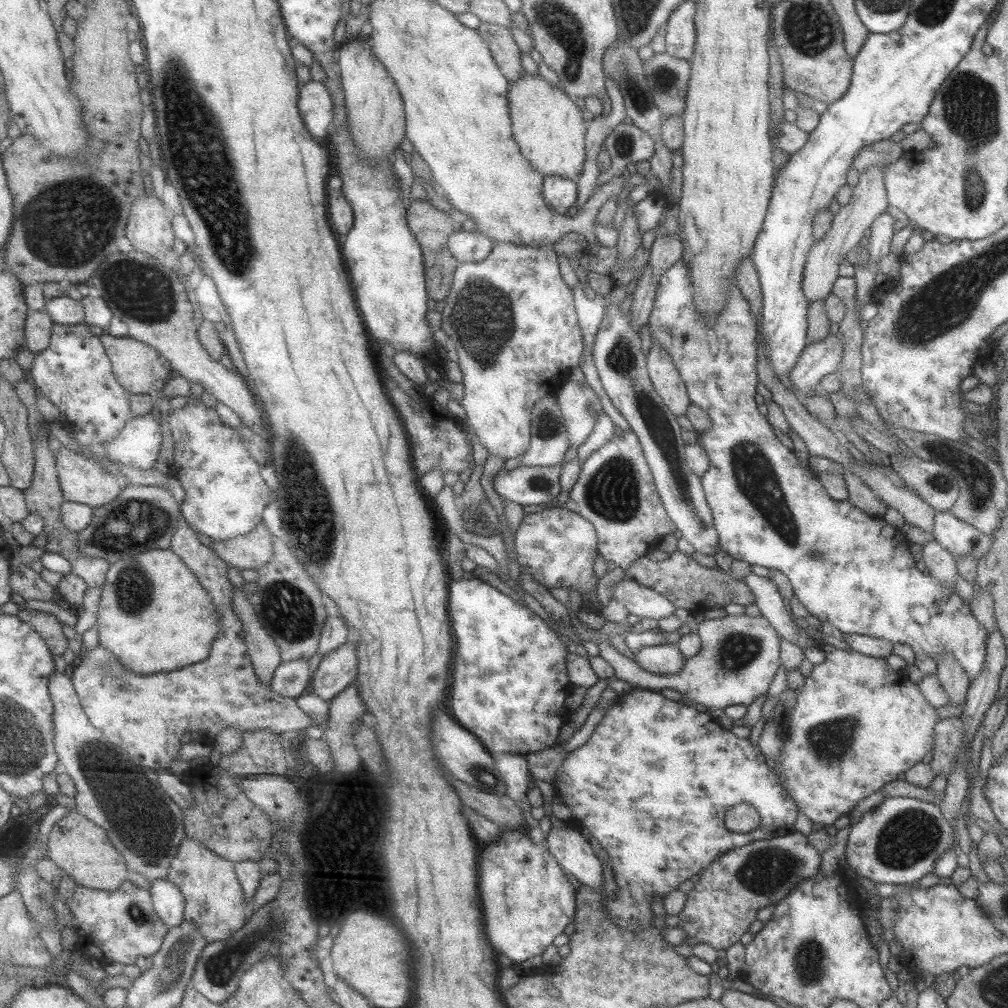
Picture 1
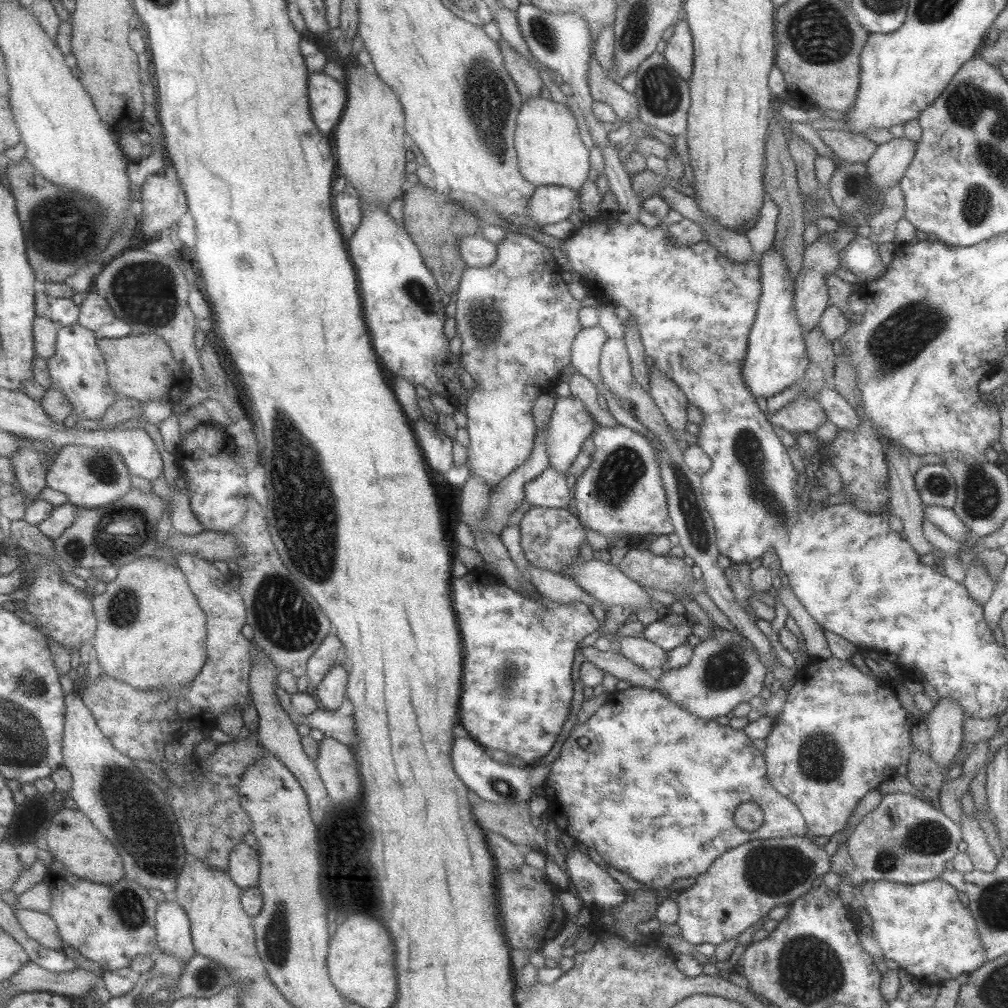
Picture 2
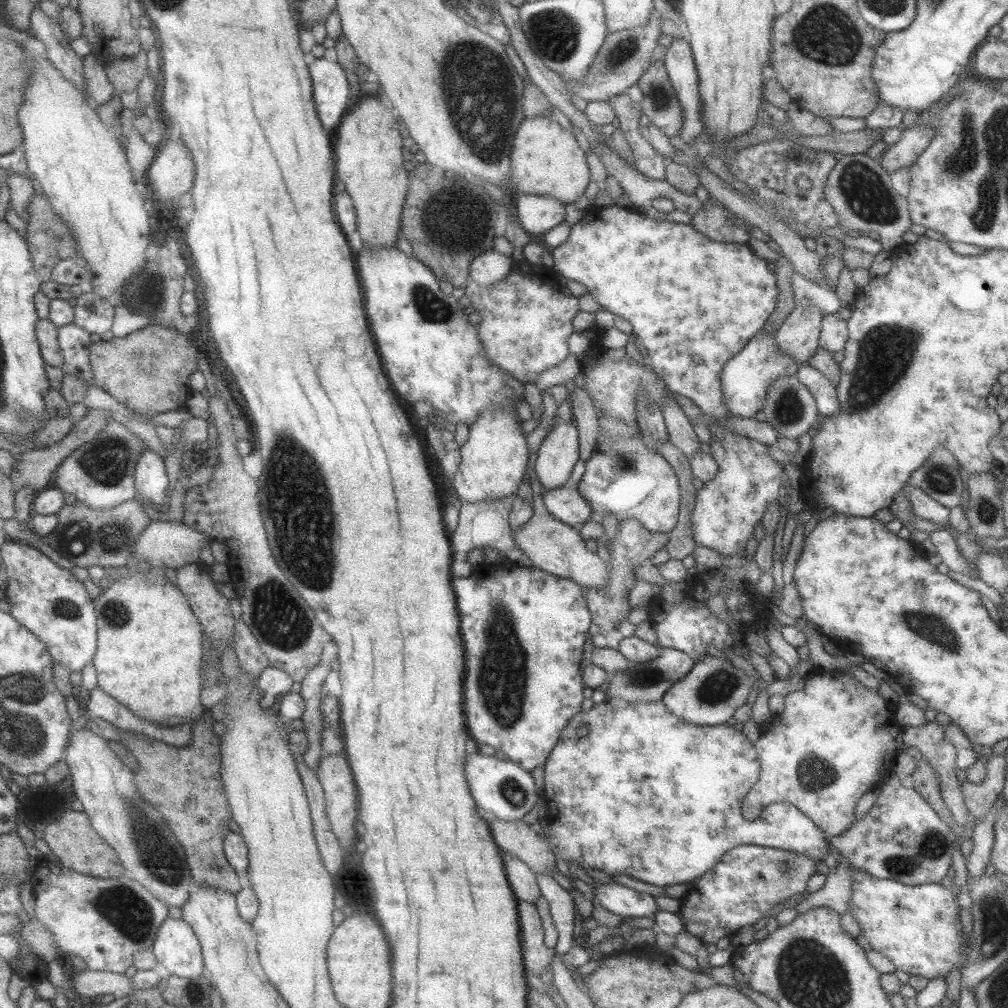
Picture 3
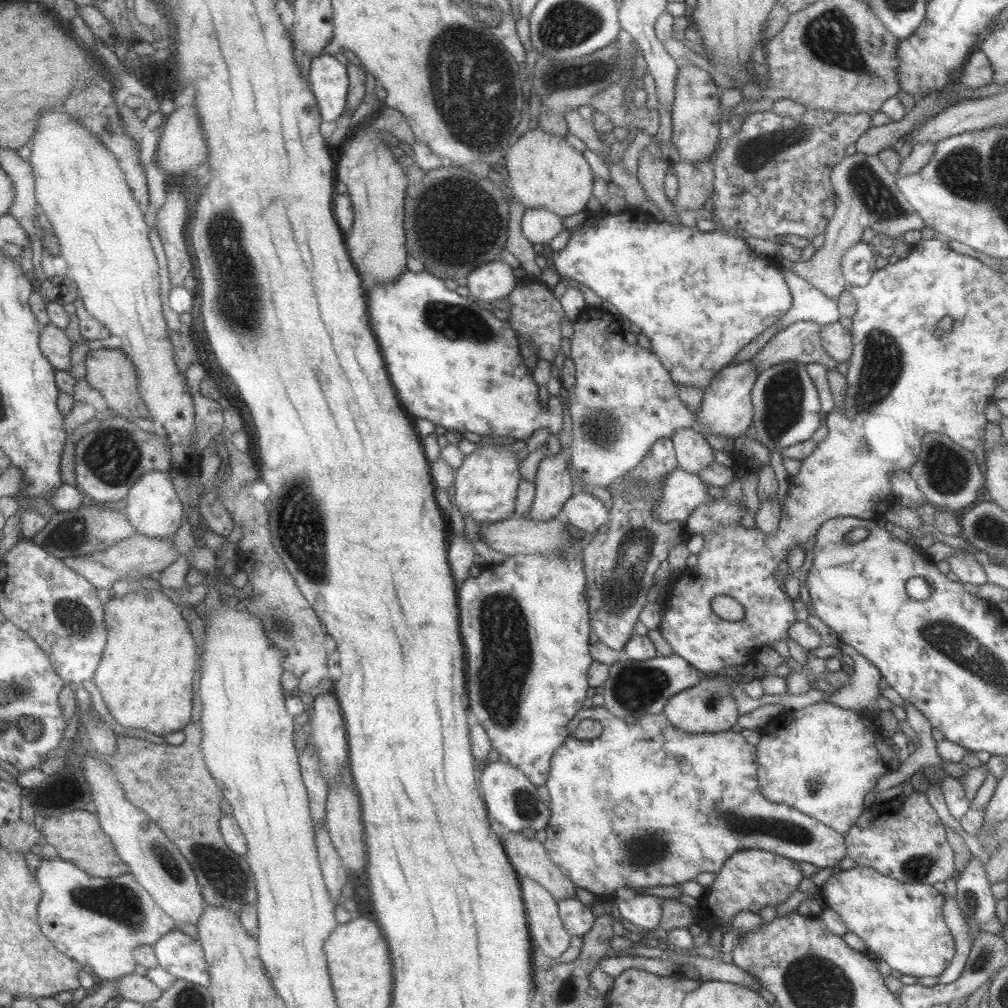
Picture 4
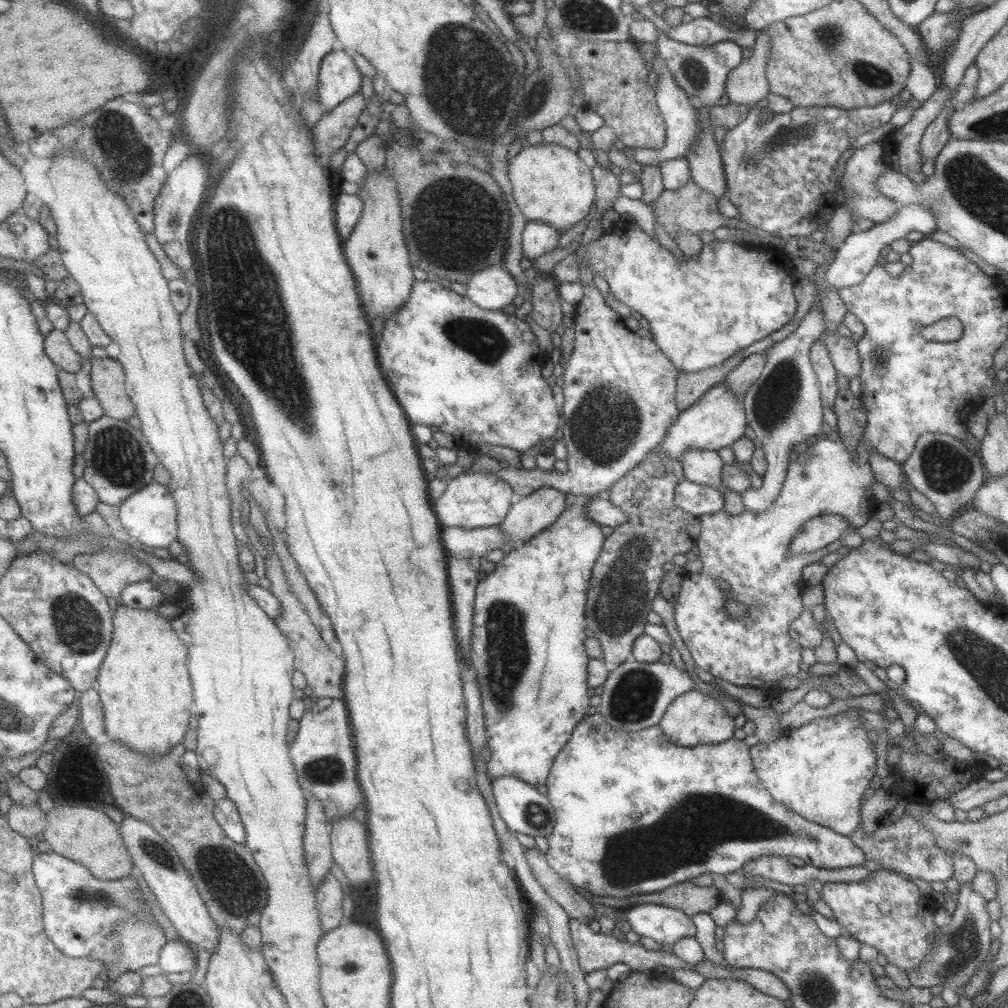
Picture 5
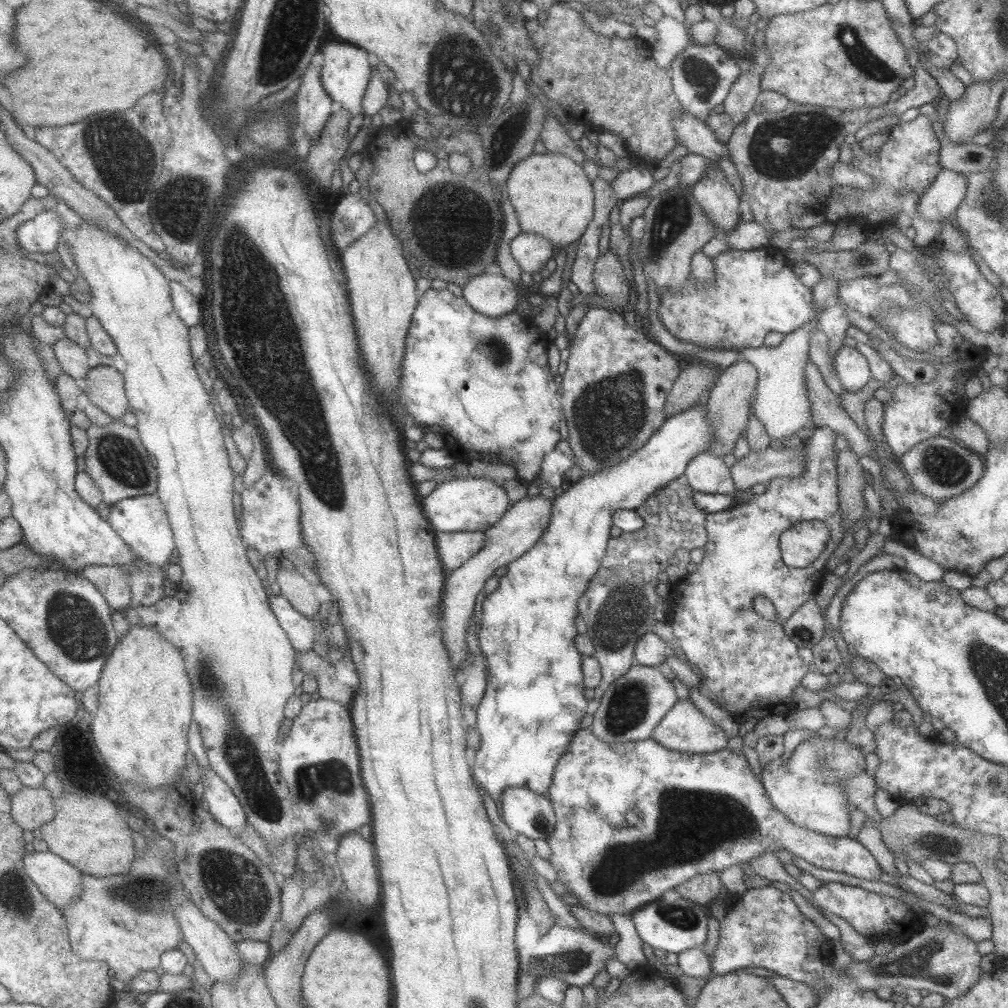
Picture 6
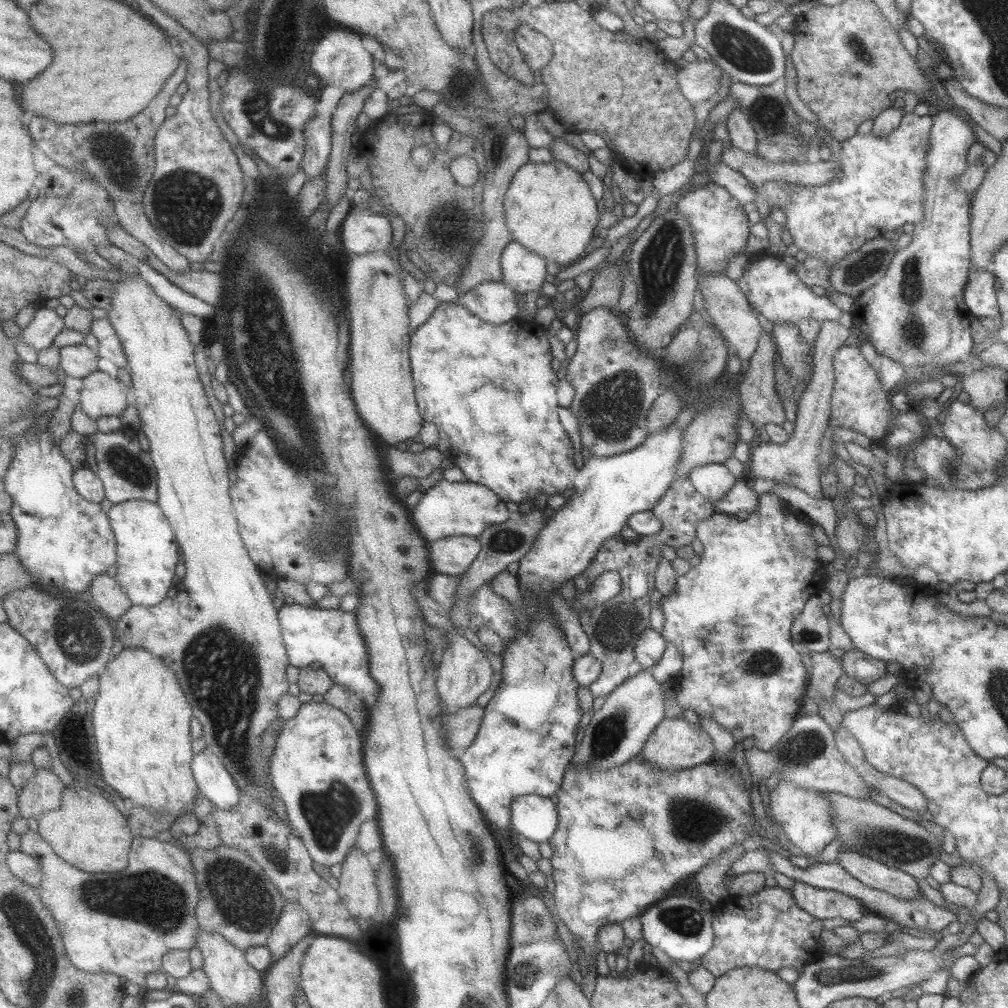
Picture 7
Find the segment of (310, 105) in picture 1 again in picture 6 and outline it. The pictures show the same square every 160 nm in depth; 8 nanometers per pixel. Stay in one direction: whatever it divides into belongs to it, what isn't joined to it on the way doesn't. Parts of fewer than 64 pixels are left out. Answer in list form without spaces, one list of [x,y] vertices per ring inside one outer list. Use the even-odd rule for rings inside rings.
[[[330,37],[323,42],[320,51],[323,53],[323,64],[320,70],[323,90],[337,107],[348,110],[351,117],[355,114],[362,114],[361,101],[366,91],[373,61],[370,55],[361,48]]]

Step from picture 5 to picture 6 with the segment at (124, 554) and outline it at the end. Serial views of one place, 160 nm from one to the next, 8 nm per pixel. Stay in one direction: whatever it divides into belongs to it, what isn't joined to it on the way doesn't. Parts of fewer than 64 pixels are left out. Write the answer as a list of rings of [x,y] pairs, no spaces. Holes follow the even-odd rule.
[[[88,564],[79,573],[104,596],[109,609],[118,612],[126,609],[131,600],[129,571],[122,570],[117,565]]]

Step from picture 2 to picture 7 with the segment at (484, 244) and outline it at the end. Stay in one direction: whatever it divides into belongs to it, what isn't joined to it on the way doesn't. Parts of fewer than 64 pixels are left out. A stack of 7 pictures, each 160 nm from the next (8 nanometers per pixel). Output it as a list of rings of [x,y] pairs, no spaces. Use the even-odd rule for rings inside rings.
[[[486,280],[466,290],[456,300],[479,320],[489,324],[503,324],[517,318],[518,306],[514,290],[503,281]]]

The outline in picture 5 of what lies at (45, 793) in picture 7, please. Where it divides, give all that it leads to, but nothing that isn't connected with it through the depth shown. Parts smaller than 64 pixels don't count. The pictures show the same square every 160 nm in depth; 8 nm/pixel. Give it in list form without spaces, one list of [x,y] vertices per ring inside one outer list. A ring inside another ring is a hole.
[[[13,803],[6,813],[6,818],[10,828],[27,839],[31,839],[31,836],[34,838],[47,828],[46,814],[41,812],[37,804],[31,808],[23,808]]]

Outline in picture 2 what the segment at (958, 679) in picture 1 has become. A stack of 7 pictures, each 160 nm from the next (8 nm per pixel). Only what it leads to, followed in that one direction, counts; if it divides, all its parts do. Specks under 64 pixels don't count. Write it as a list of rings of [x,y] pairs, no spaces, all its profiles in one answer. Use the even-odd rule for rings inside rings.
[[[941,697],[923,721],[930,743],[927,754],[937,763],[943,776],[953,766],[954,756],[963,739],[965,718],[963,709],[955,699]]]

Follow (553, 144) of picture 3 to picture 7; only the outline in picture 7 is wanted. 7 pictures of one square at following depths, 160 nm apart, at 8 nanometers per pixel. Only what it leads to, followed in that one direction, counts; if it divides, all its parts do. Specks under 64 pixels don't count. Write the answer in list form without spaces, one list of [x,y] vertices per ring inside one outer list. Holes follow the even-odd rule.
[[[528,160],[520,166],[505,191],[503,208],[512,240],[560,268],[585,255],[583,250],[598,231],[597,202],[587,183],[580,173],[557,160],[545,163]]]

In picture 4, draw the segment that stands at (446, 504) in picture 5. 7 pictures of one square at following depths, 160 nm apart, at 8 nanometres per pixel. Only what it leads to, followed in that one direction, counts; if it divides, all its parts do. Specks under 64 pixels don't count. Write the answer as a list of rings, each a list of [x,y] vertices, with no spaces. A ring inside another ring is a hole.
[[[509,442],[495,445],[479,445],[464,457],[463,463],[454,472],[453,502],[460,514],[471,516],[477,522],[497,522],[513,516],[516,492],[520,481],[516,452],[508,447]]]

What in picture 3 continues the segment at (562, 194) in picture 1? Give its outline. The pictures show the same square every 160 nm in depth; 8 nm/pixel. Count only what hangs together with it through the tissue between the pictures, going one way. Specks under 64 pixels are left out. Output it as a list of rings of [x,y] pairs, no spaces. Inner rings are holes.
[[[515,192],[514,195],[516,219],[522,229],[530,235],[543,234],[564,220],[565,204],[560,200],[553,199],[552,196],[519,192]]]

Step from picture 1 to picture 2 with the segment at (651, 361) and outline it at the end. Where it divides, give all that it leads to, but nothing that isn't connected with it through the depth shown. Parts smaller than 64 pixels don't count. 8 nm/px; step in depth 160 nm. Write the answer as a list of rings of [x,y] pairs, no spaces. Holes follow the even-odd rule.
[[[649,366],[648,370],[649,395],[655,406],[672,429],[685,430],[685,424],[689,421],[686,413],[689,403],[683,392],[680,392],[671,379],[660,374],[655,366]]]

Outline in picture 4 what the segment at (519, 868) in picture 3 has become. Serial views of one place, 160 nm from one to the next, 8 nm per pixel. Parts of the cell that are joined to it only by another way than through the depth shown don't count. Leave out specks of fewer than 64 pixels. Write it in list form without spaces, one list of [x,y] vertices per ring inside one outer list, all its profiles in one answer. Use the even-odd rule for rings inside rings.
[[[520,878],[519,882],[532,946],[539,948],[545,958],[558,960],[561,955],[568,953],[571,934],[565,930],[558,917],[556,900],[531,878]]]

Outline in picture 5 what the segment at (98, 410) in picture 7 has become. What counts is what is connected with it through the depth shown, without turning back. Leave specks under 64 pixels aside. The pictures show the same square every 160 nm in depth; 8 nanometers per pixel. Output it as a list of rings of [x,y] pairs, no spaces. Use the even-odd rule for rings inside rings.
[[[90,358],[91,390],[105,416],[127,421],[135,415],[135,408],[124,390],[124,374],[121,364],[111,358]]]

